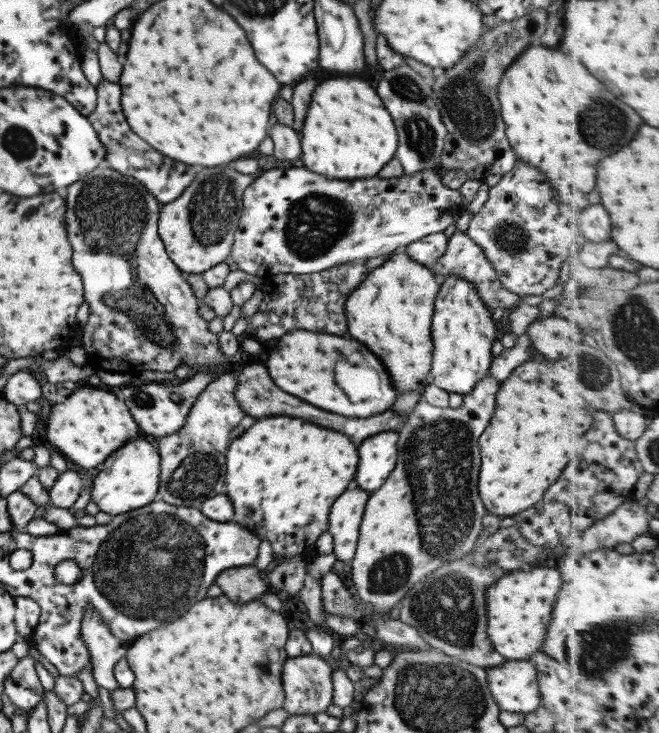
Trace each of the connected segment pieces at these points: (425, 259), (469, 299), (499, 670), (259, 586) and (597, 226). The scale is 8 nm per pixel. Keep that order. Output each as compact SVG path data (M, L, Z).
M448 232L428 235L413 243L407 244L402 251L409 260L417 262L427 268L432 267L437 259L445 253L448 242Z
M444 276L438 291L430 320L432 359L429 382L448 393L464 395L488 374L493 357L489 350L496 340L494 320L468 280Z
M505 660L496 667L487 667L488 689L492 699L503 712L519 712L524 716L541 705L538 691L537 671L529 660Z
M254 565L243 568L229 568L225 572L217 574L215 584L221 588L221 592L233 600L233 602L249 602L257 596L261 596L271 589L272 583L261 579Z
M591 200L585 202L585 212L581 218L581 230L585 232L587 241L607 242L611 240L611 216L603 204L593 204Z

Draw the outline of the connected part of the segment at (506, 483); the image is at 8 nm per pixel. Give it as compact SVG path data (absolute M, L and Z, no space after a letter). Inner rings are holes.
M528 360L516 366L509 377L499 383L495 393L495 412L485 428L485 432L479 436L479 454L481 454L481 468L479 468L479 484L477 492L479 498L491 514L497 516L512 516L517 512L529 508L531 504L539 502L547 486L551 486L557 476L561 474L563 466L571 460L581 460L581 446L579 440L593 424L593 416L587 412L590 408L581 410L581 414L545 414L543 402L537 398L537 376L533 363ZM571 440L577 440L577 446L571 446Z

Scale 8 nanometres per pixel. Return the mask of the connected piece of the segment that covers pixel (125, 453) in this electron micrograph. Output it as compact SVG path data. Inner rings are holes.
M135 438L113 452L93 472L90 499L110 517L142 508L153 500L159 486L159 453L149 442Z

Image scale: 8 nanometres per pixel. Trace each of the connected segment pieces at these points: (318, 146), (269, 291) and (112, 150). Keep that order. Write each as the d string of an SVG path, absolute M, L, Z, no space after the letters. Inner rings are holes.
M327 78L313 88L300 140L303 167L325 178L350 181L375 177L394 157L398 143L381 100L367 82L355 78Z
M352 261L339 266L333 266L329 270L315 272L309 275L282 274L275 270L273 273L266 275L262 281L260 291L263 295L261 302L247 324L248 330L251 330L251 337L262 342L279 338L286 332L292 330L308 330L318 333L329 333L332 335L346 335L347 321L344 316L344 306L347 296L358 287L361 280L365 279L369 272L364 268L364 262Z
M101 77L95 87L97 94L96 105L87 114L86 119L90 122L93 130L97 133L99 142L103 145L104 165L120 172L123 176L130 176L132 179L135 179L161 205L171 202L183 192L183 188L189 186L189 182L197 174L197 168L181 164L177 160L169 160L167 156L161 156L157 150L149 148L149 144L139 140L129 130L129 126L125 124L125 117L121 114L118 84L111 83Z

